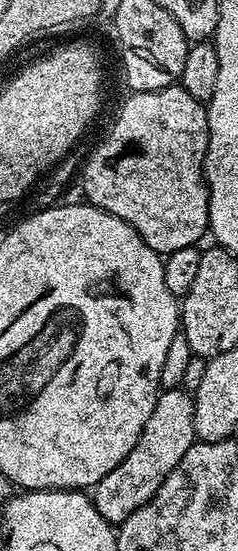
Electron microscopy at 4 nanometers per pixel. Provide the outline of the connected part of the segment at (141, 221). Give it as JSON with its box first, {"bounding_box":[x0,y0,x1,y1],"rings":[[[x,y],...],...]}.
{"bounding_box":[83,84,209,255],"rings":[[[180,84],[169,85],[166,89],[156,89],[150,93],[133,93],[126,99],[125,106],[118,111],[117,118],[114,119],[113,126],[109,129],[109,134],[101,141],[101,146],[90,155],[89,162],[85,165],[85,178],[83,178],[85,200],[88,204],[131,223],[131,227],[139,231],[143,243],[147,243],[147,247],[151,247],[159,254],[168,255],[183,247],[197,245],[200,237],[209,233],[209,187],[205,184],[205,152],[208,142],[209,115],[206,106],[196,101],[191,95],[187,95],[187,91],[181,88]]]}

